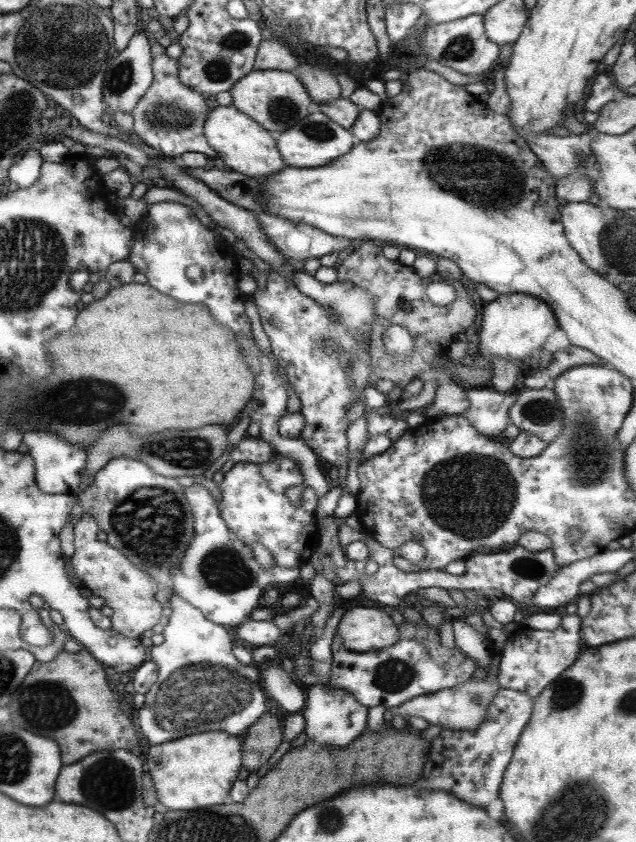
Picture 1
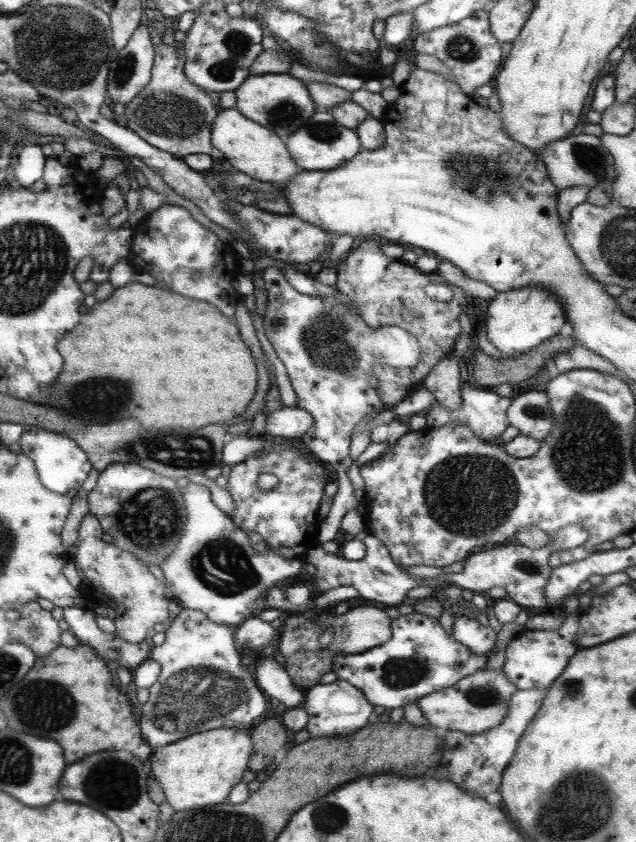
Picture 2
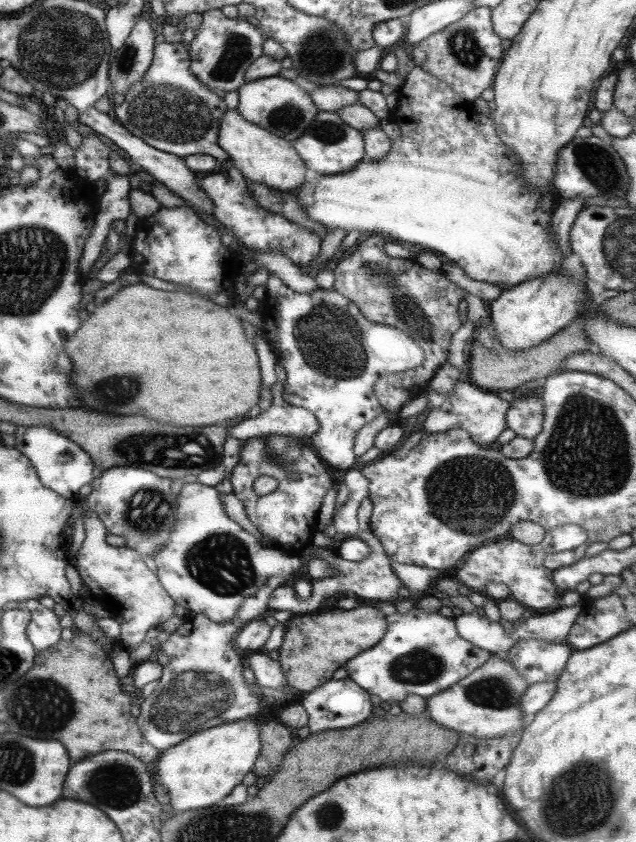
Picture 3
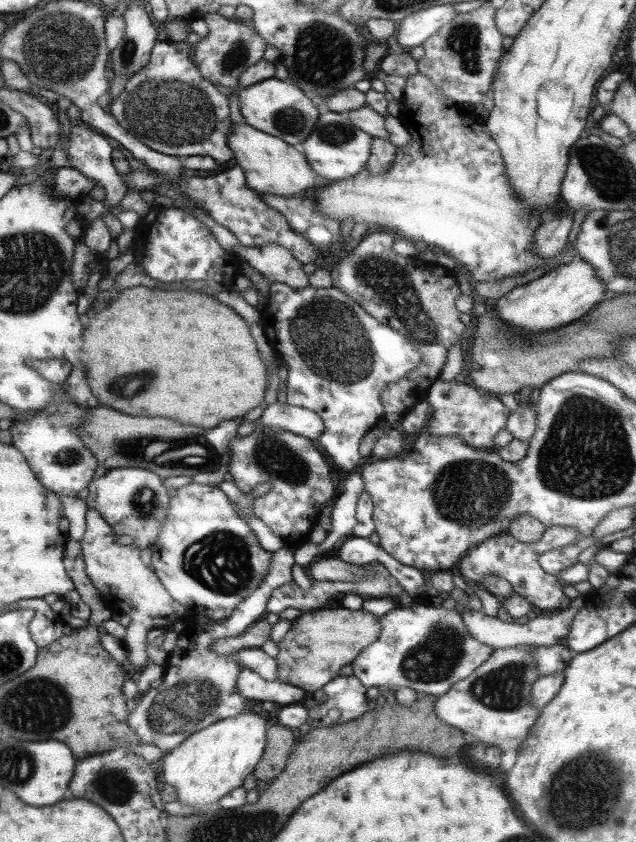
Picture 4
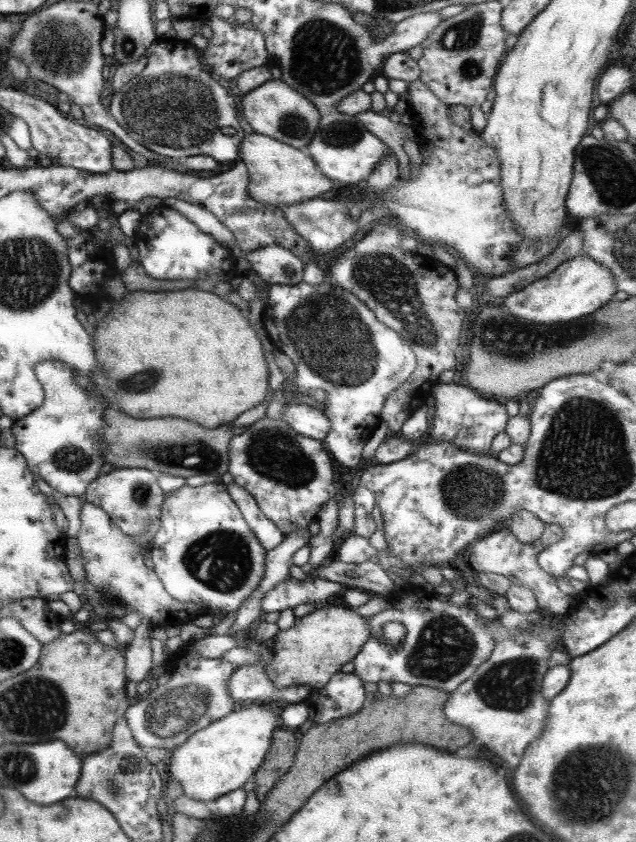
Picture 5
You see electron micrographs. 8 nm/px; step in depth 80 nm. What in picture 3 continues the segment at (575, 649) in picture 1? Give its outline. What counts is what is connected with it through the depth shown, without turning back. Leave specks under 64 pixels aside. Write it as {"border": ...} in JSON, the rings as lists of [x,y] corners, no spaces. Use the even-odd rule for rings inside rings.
{"border":[[[519,640],[504,654],[512,661],[513,669],[525,677],[525,685],[555,682],[572,649],[563,642],[545,642],[545,640]]]}

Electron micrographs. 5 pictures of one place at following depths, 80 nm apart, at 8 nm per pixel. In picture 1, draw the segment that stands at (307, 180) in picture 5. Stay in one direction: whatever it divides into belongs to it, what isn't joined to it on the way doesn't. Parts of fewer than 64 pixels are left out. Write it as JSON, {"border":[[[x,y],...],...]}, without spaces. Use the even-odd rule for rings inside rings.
{"border":[[[217,105],[210,110],[203,124],[203,133],[207,145],[232,172],[259,180],[285,168],[271,134],[232,105]]]}

